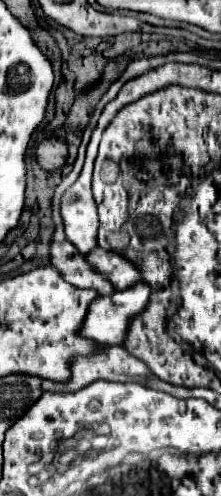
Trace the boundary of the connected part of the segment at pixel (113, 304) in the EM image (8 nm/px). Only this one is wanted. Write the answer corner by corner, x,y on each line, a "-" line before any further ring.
143,283
117,291
115,295
97,297
87,309
79,335
99,343
119,345
119,341
123,341
123,333
127,333
127,317
131,317
131,313
139,313
147,299
149,289

